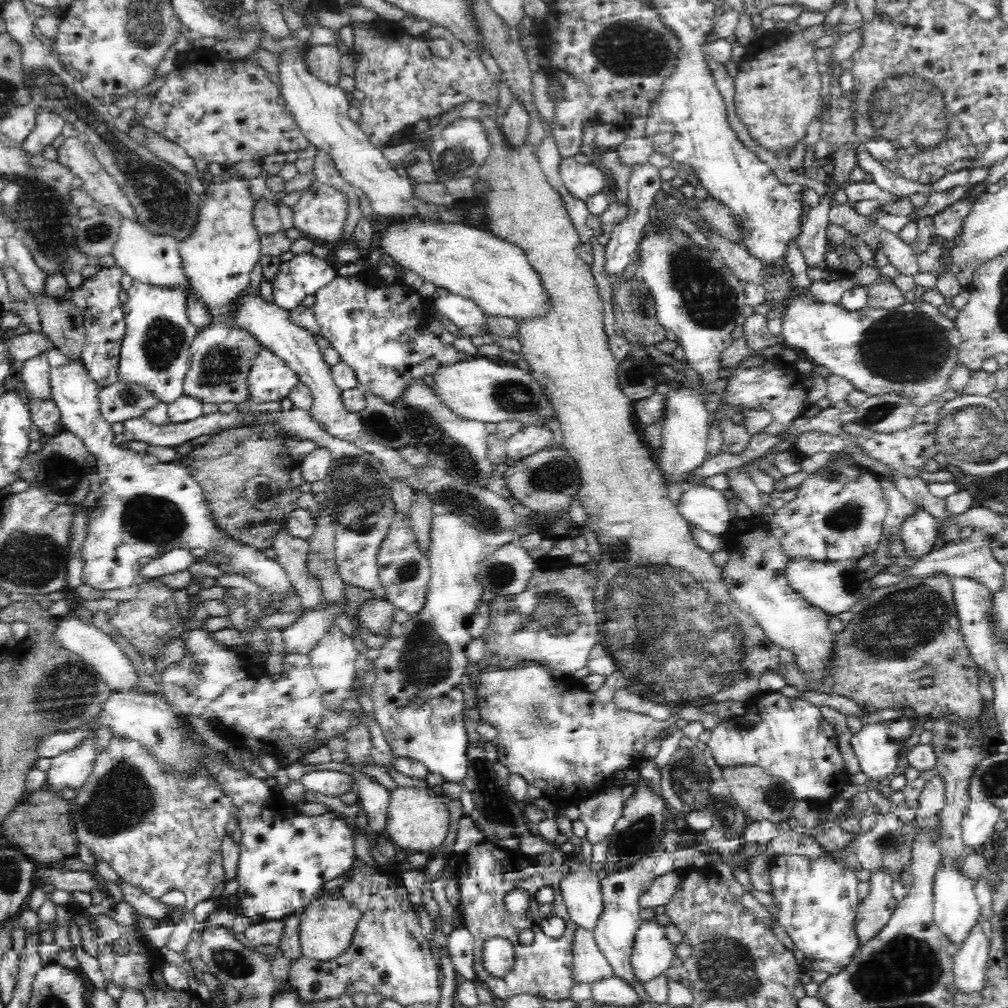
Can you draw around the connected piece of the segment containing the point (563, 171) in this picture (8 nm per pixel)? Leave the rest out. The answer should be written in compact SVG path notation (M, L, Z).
M574 157L562 158L559 173L570 194L584 202L597 192L609 188L607 173L598 163L580 164Z

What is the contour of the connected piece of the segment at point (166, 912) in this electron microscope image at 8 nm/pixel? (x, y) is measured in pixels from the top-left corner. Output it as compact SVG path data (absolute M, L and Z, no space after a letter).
M124 881L119 883L123 893L123 901L128 902L139 914L146 918L154 918L159 923L164 923L173 917L172 907L162 902L161 899L153 899L138 887Z

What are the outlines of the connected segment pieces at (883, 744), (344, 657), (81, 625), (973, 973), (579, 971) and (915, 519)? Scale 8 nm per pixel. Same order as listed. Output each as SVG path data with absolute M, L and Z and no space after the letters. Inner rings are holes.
M901 717L898 720L878 722L876 724L864 724L858 734L854 734L851 739L852 749L860 762L860 770L868 780L880 783L883 778L893 778L901 749L904 742L913 734L913 725L909 717Z
M334 625L319 638L308 656L311 666L314 667L316 678L322 687L322 692L324 692L326 707L339 709L341 701L351 693L351 687L355 682L355 673L362 665L362 657L354 647L352 638Z
M68 613L64 616L54 618L54 635L65 649L73 654L78 654L87 663L90 663L100 677L106 681L113 693L117 692L142 692L140 676L132 660L120 649L120 646L101 629L94 627L92 622L82 621L75 613Z
M982 915L977 920L972 934L965 940L954 957L954 983L958 992L972 994L982 992L986 986L985 970L987 967L990 936L981 927Z
M579 926L572 940L572 979L574 982L598 982L614 977L613 968L598 947L593 931Z
M924 509L914 511L901 524L901 537L908 558L920 559L932 551L939 532L938 519Z

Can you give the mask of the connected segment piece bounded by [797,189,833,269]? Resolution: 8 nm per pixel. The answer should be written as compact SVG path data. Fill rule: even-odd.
M830 189L826 194L820 195L820 202L811 207L797 236L797 245L806 259L808 269L817 268L818 264L825 260L828 252L829 241L826 238L826 227L830 224L829 206L832 195Z

